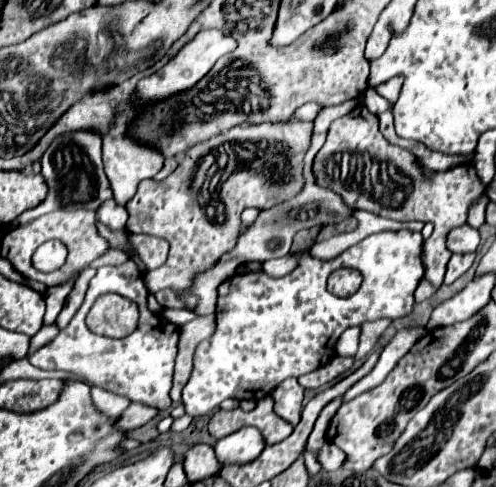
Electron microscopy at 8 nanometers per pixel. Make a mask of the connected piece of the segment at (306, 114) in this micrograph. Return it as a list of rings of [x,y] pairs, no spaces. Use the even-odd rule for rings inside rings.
[[[309,103],[309,105],[303,105],[303,107],[299,107],[297,111],[295,111],[295,119],[305,119],[305,121],[313,121],[317,115],[319,115],[319,111],[321,111],[323,107],[319,105],[319,103]]]

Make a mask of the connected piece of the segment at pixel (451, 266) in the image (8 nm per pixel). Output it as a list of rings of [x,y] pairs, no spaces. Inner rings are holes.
[[[475,253],[451,255],[451,259],[449,259],[449,263],[447,263],[447,273],[445,273],[443,283],[445,283],[445,285],[451,285],[457,277],[461,277],[461,275],[473,265],[473,259],[475,259]]]

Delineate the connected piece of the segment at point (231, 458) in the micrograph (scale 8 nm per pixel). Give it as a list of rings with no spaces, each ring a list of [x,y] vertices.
[[[243,427],[215,445],[215,453],[221,465],[231,465],[231,463],[249,463],[253,461],[261,451],[265,449],[265,441],[259,429],[255,427]]]

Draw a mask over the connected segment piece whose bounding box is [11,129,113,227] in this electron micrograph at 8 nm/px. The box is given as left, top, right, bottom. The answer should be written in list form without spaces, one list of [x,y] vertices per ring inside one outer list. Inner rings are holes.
[[[85,129],[85,131],[73,131],[73,133],[65,133],[59,135],[45,151],[45,155],[41,157],[41,173],[49,185],[49,195],[47,199],[35,207],[25,211],[21,217],[17,217],[11,227],[19,227],[25,225],[29,221],[35,221],[41,215],[47,215],[51,211],[57,209],[93,209],[97,211],[101,207],[103,201],[113,197],[113,191],[109,189],[109,181],[107,175],[103,171],[103,161],[101,161],[101,135],[93,129]]]

